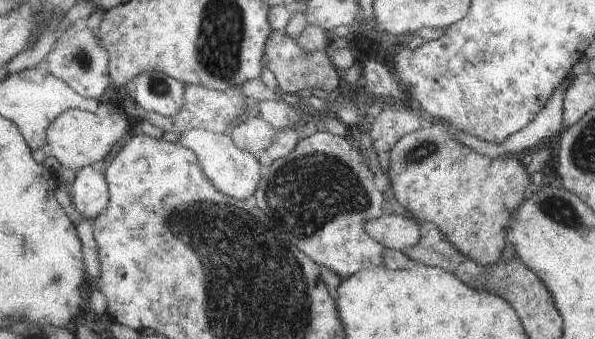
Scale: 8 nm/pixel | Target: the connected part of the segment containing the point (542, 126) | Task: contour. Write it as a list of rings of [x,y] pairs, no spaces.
[[[561,81],[541,108],[541,111],[517,133],[506,137],[500,144],[483,143],[475,137],[469,137],[455,128],[449,127],[449,133],[457,135],[463,145],[473,149],[475,153],[481,153],[485,157],[493,159],[521,156],[541,145],[544,139],[553,137],[555,133],[563,129],[562,125],[562,97],[566,85]]]

